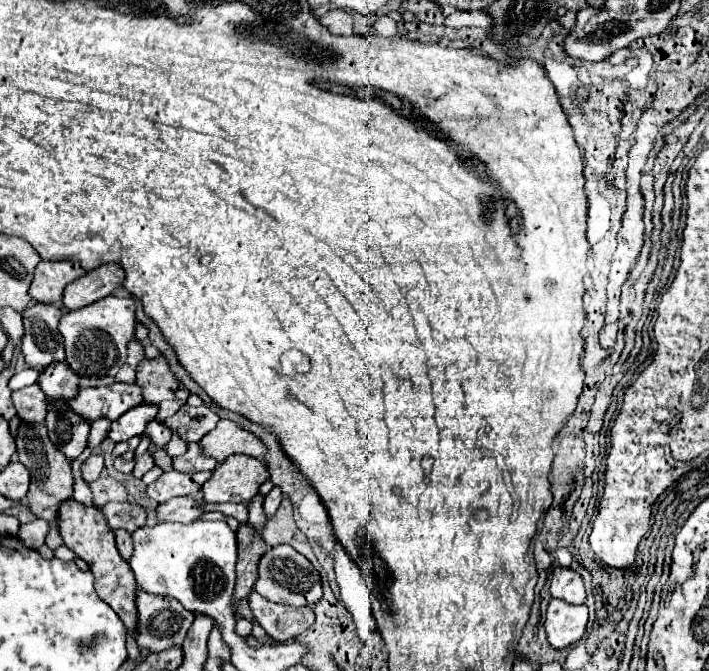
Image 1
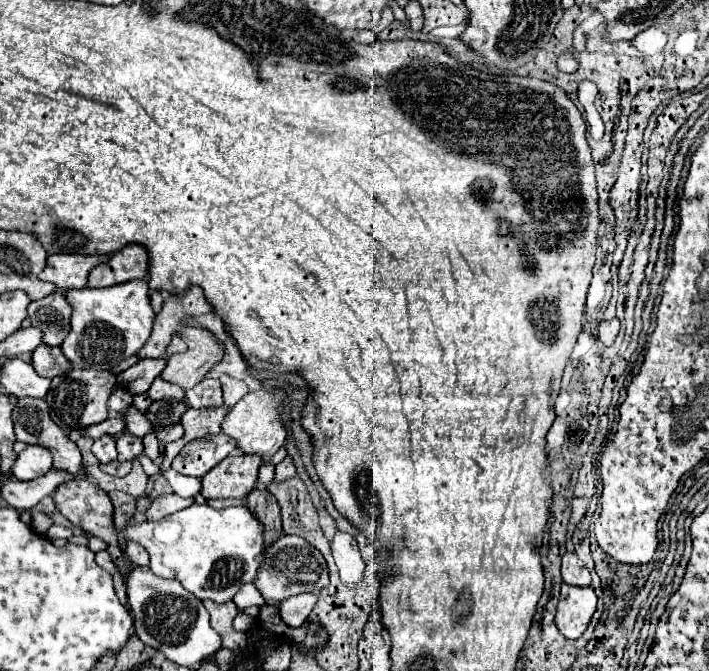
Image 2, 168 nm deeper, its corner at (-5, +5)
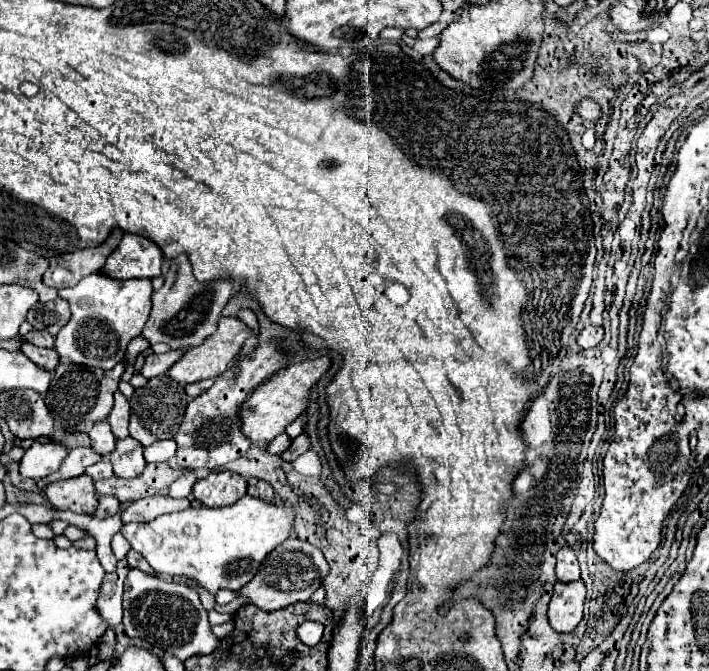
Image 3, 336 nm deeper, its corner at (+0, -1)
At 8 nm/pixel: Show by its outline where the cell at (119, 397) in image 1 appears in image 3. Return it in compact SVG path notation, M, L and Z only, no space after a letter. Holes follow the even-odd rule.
M171 350L169 354L151 354L145 358L145 364L141 368L141 374L149 380L155 376L161 376L163 372L167 372L171 368L171 364L175 364L179 358L183 356L183 352L175 352Z

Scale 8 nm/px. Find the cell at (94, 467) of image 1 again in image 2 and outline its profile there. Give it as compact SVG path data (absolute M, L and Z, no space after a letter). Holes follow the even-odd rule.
M102 436L102 438L94 440L92 452L96 454L96 458L98 458L102 464L116 460L118 452L116 452L116 440L114 440L114 436Z

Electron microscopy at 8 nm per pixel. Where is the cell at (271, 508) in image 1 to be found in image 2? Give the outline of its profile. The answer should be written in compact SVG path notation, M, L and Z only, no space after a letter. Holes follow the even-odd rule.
M286 456L280 464L276 464L276 478L278 480L284 480L284 478L290 478L296 474L296 466L294 466L294 460L290 456Z

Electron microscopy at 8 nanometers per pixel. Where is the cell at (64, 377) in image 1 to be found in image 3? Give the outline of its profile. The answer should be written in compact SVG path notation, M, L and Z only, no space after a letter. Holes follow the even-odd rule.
M21 342L21 352L33 362L37 364L39 368L47 370L47 372L53 372L59 364L59 356L53 348L39 348L39 346L31 346L27 342Z

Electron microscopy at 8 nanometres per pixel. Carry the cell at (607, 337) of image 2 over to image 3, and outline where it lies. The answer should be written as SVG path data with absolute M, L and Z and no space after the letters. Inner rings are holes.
M587 324L583 328L583 332L579 334L579 338L577 338L579 346L583 346L583 348L593 348L601 340L603 340L603 328L601 326L591 326L591 324Z

